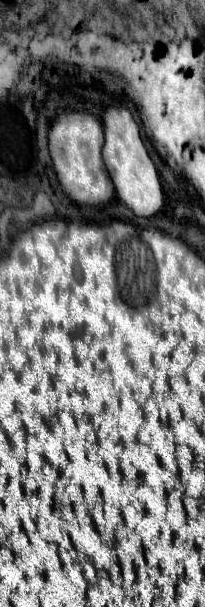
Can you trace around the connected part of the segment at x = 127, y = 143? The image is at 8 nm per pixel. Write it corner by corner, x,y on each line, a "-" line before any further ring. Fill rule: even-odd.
106,111
104,113
104,135
106,143
102,157
106,169
116,185
118,199
126,203
138,217
154,217
164,207
164,191
158,177
158,171
140,139
140,131
130,111

